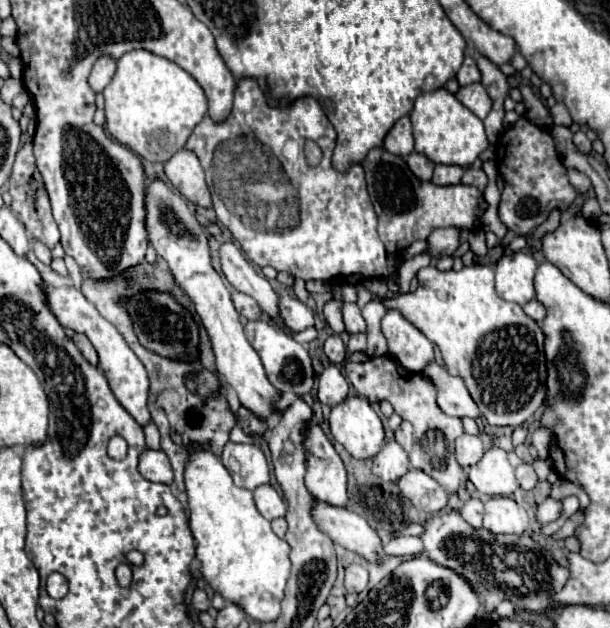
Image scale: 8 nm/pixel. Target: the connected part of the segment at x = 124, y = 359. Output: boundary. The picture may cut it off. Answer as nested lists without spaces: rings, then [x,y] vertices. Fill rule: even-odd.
[[[42,281],[42,291],[46,297],[46,305],[48,309],[56,315],[56,319],[60,321],[60,325],[64,329],[72,329],[76,333],[86,333],[86,337],[90,339],[90,343],[94,345],[94,349],[98,351],[100,357],[100,369],[104,371],[110,389],[114,393],[114,397],[118,399],[118,403],[138,421],[138,423],[152,423],[150,411],[148,411],[148,375],[144,365],[140,363],[140,359],[134,355],[134,351],[128,347],[128,343],[124,341],[124,337],[118,333],[118,329],[108,323],[92,303],[88,303],[88,299],[82,295],[82,291],[74,289],[72,285],[64,285],[64,287],[52,287],[50,283]]]

